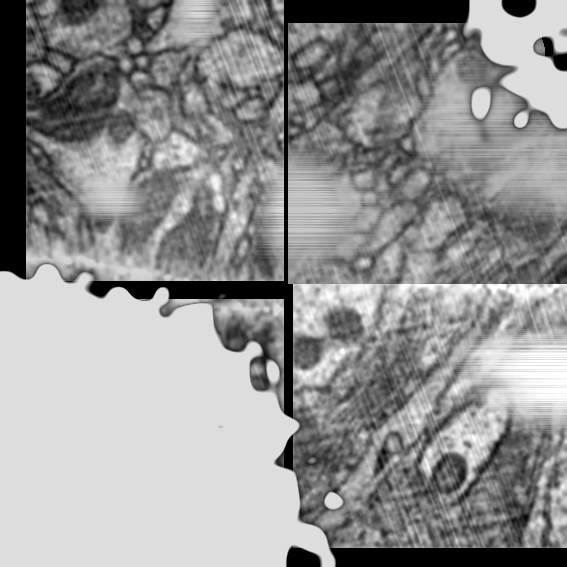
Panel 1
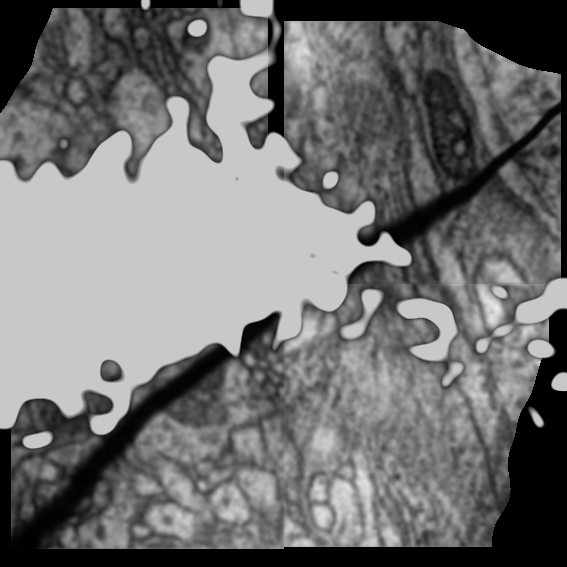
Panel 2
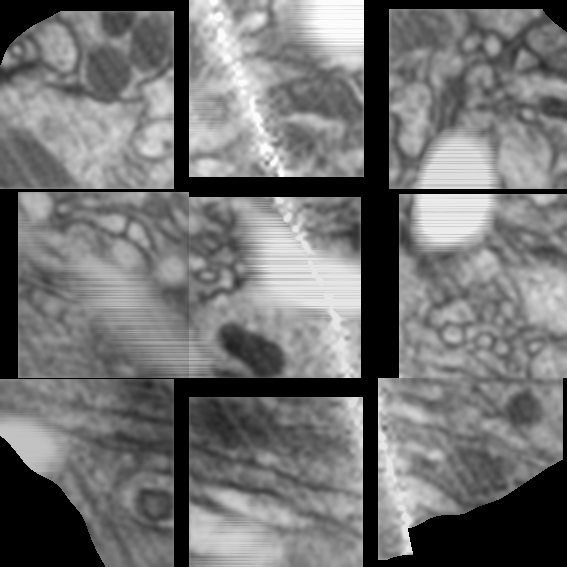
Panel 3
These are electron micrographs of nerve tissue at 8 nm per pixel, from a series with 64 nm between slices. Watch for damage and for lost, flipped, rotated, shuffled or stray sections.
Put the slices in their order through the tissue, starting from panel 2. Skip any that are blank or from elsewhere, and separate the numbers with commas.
2, 3, 1

